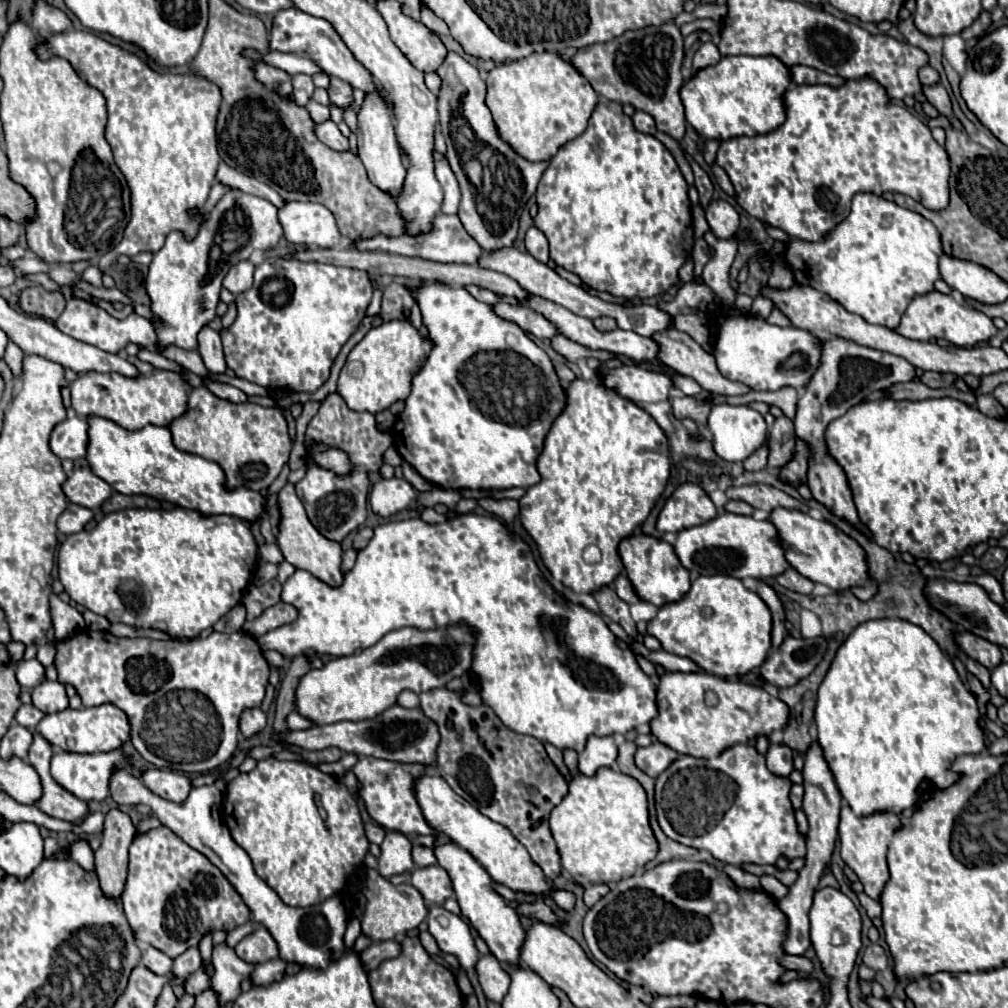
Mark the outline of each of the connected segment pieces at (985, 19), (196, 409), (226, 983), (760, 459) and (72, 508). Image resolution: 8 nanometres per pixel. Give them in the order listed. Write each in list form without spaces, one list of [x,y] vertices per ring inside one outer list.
[[[982,11],[982,15],[970,25],[970,27],[966,27],[962,33],[960,33],[960,37],[966,41],[966,39],[972,39],[972,37],[980,37],[986,29],[988,29],[988,25],[990,25],[990,13],[988,11]]]
[[[196,387],[190,391],[188,409],[170,423],[170,431],[174,445],[180,451],[216,461],[224,469],[226,483],[230,487],[244,485],[254,491],[262,491],[272,485],[282,467],[288,463],[294,445],[288,433],[288,421],[280,409],[222,401],[206,387]]]
[[[228,943],[214,945],[212,965],[214,965],[214,977],[210,979],[210,985],[220,995],[222,1005],[226,1005],[240,995],[240,981],[252,973],[254,965],[242,961],[234,953],[234,949],[228,947]]]
[[[766,437],[762,447],[744,461],[744,469],[748,469],[748,471],[760,471],[760,469],[764,469],[766,463],[768,463],[768,451],[770,451],[770,445],[768,445],[768,437]]]
[[[68,503],[66,511],[58,517],[58,531],[60,533],[78,533],[84,529],[84,525],[92,519],[92,511],[86,509],[86,507],[80,507],[80,505],[74,505],[74,503]]]

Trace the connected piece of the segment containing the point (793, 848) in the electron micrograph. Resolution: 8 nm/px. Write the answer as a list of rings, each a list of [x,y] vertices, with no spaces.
[[[748,743],[728,747],[714,759],[680,755],[656,779],[656,817],[670,839],[704,849],[728,865],[774,865],[780,857],[792,861],[806,857],[806,839],[794,819],[790,787],[792,781],[774,775],[766,767],[764,755],[760,757]]]

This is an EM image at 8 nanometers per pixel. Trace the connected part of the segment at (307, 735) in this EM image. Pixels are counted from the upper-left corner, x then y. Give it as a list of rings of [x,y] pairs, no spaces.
[[[400,705],[388,707],[374,719],[364,721],[338,721],[332,725],[316,725],[306,731],[290,731],[288,735],[276,735],[276,741],[288,741],[302,749],[326,749],[330,745],[354,753],[358,757],[376,757],[396,763],[420,763],[428,769],[436,765],[436,751],[440,745],[440,731],[436,721],[428,719],[422,709],[406,709]]]

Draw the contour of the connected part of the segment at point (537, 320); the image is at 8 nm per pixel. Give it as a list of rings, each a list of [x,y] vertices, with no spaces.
[[[494,303],[494,305],[492,305],[492,311],[494,311],[498,317],[516,323],[522,331],[532,333],[532,335],[538,337],[538,339],[550,339],[552,335],[558,333],[558,331],[554,329],[554,325],[550,325],[550,321],[546,321],[540,313],[532,311],[532,309],[526,307],[526,305]]]

